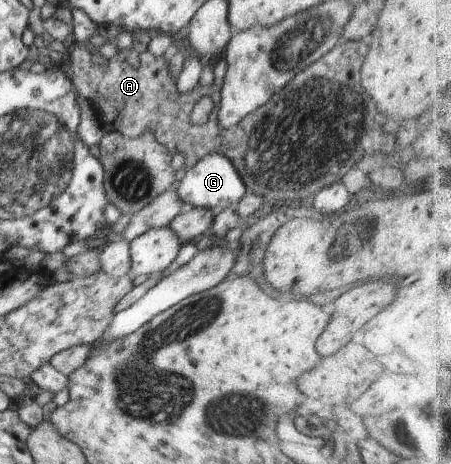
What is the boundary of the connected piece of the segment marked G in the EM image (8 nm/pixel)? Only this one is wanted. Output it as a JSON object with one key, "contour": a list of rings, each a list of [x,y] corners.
{"contour":[[[211,152],[197,161],[191,169],[186,171],[182,181],[178,183],[179,197],[189,207],[209,208],[210,210],[224,210],[238,205],[242,197],[249,195],[245,182],[233,162],[223,153]]]}

